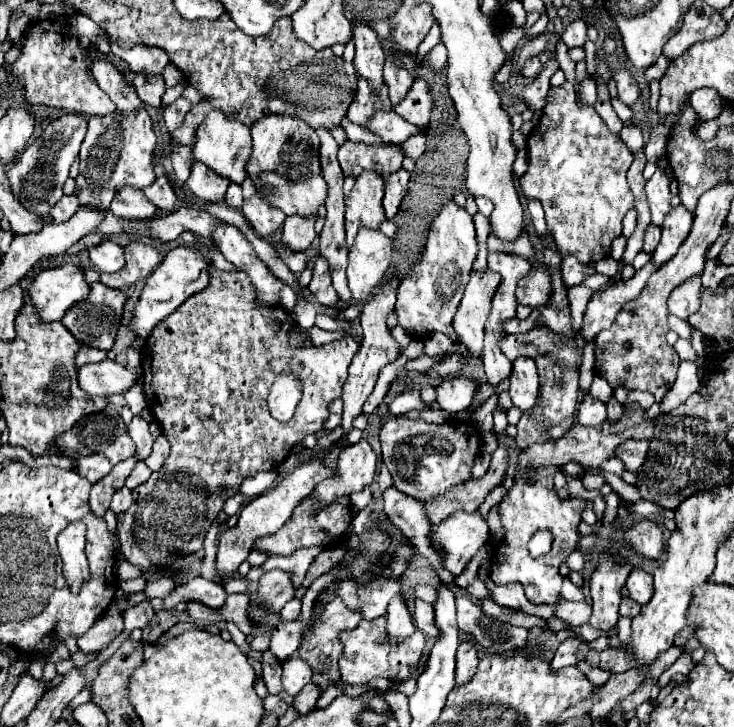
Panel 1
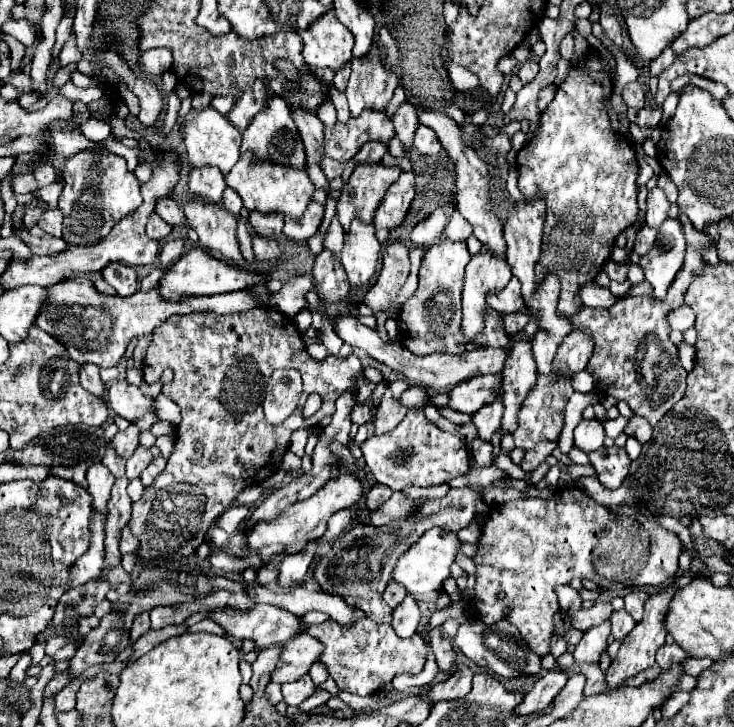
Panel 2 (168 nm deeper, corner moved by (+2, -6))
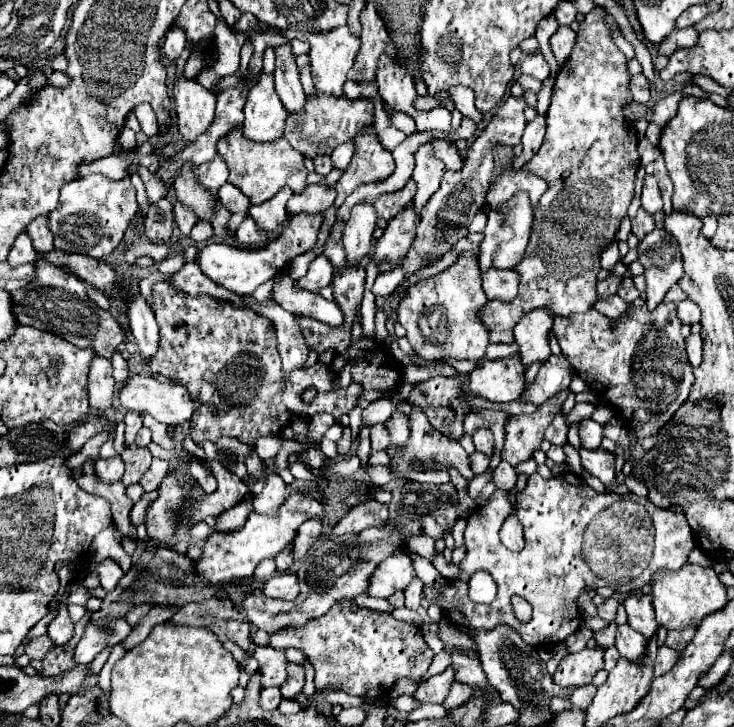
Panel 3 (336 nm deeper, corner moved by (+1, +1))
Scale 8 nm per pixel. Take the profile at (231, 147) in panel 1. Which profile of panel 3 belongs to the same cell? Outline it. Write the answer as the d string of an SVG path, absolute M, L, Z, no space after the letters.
M181 76L173 84L173 98L179 132L187 142L195 142L213 122L215 94L203 88L197 80Z

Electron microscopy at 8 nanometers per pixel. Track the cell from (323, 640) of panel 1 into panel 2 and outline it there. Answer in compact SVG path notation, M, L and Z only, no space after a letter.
M306 633L294 637L284 645L280 663L272 673L272 681L282 685L300 679L310 671L312 663L318 661L318 655L322 655L322 643L318 643L318 639Z

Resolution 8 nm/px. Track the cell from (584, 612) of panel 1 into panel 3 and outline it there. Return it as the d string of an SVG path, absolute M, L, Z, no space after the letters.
M617 598L605 600L603 606L599 606L599 618L603 618L605 622L613 622L615 616L617 616L617 606L619 606Z

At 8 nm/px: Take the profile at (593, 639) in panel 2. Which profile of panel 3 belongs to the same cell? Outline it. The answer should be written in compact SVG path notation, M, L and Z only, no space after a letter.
M585 648L579 654L571 654L565 656L559 666L557 672L553 674L555 684L559 684L561 688L573 688L573 686L585 686L591 684L593 676L603 668L603 648Z

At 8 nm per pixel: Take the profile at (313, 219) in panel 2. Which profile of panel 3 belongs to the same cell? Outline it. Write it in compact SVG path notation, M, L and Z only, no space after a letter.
M311 184L305 188L303 194L291 196L287 202L289 216L299 212L325 212L335 200L335 188L329 184Z

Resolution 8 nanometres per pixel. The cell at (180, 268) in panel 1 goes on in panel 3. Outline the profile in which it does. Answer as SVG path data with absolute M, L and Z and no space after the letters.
M299 212L299 216L289 218L289 224L285 226L285 230L267 246L255 248L255 250L241 250L241 248L235 248L229 244L209 244L199 252L197 264L219 286L225 286L227 290L231 290L239 296L253 294L253 290L257 286L261 286L263 282L267 282L267 280L275 278L279 272L283 272L285 266L295 256L305 254L315 246L321 222L323 222L321 214L319 216L307 216L307 212Z

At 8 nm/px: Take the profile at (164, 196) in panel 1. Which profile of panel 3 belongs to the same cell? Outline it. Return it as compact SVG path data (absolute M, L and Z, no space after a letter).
M175 202L175 206L173 206L173 216L175 216L175 224L179 226L179 230L185 236L189 236L191 228L199 222L199 216L195 216L195 212L191 212L187 206L183 206L179 202Z

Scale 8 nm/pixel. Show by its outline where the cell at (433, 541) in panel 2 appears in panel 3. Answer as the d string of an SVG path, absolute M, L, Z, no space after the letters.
M405 550L393 552L389 558L377 564L375 572L371 574L367 596L373 598L389 598L397 590L405 590L407 584L413 580L415 570L411 558Z

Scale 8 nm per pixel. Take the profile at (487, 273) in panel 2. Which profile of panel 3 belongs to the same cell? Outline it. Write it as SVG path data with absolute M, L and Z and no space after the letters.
M519 192L519 196L513 196L503 204L503 208L489 208L489 222L485 228L485 238L479 244L481 254L479 254L479 266L483 270L487 268L507 268L511 270L525 254L527 242L529 242L529 232L531 232L531 222L533 222L533 208L531 200L525 192Z

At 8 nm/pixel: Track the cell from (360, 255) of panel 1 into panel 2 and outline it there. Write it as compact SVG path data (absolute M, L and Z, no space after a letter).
M354 219L350 225L350 233L346 235L342 265L346 269L352 291L358 291L364 285L368 285L374 273L378 271L382 245L378 243L374 233L374 225L364 225L358 219Z

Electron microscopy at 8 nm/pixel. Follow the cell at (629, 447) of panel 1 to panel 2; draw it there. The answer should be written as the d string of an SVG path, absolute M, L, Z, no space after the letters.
M616 445L592 451L588 457L592 461L592 467L598 473L598 481L608 489L616 489L622 485L632 463L626 449L616 447Z

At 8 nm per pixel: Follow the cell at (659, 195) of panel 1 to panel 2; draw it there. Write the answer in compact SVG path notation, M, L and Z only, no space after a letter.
M654 187L654 189L648 191L646 203L648 203L648 209L646 209L646 225L658 229L668 219L670 203L664 197L664 191L660 187Z

